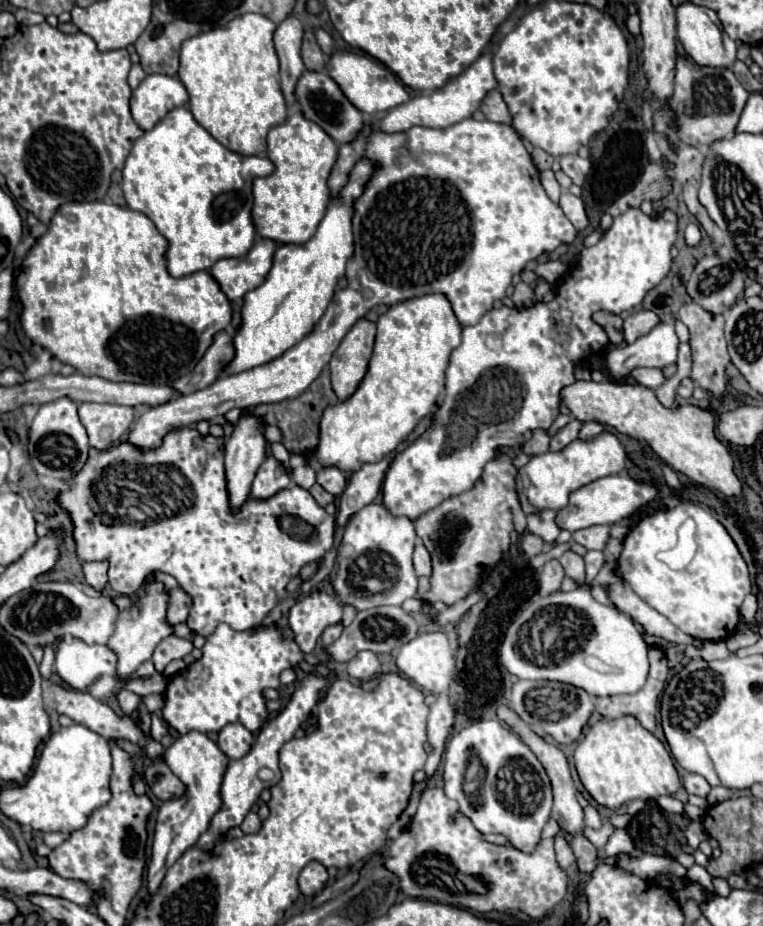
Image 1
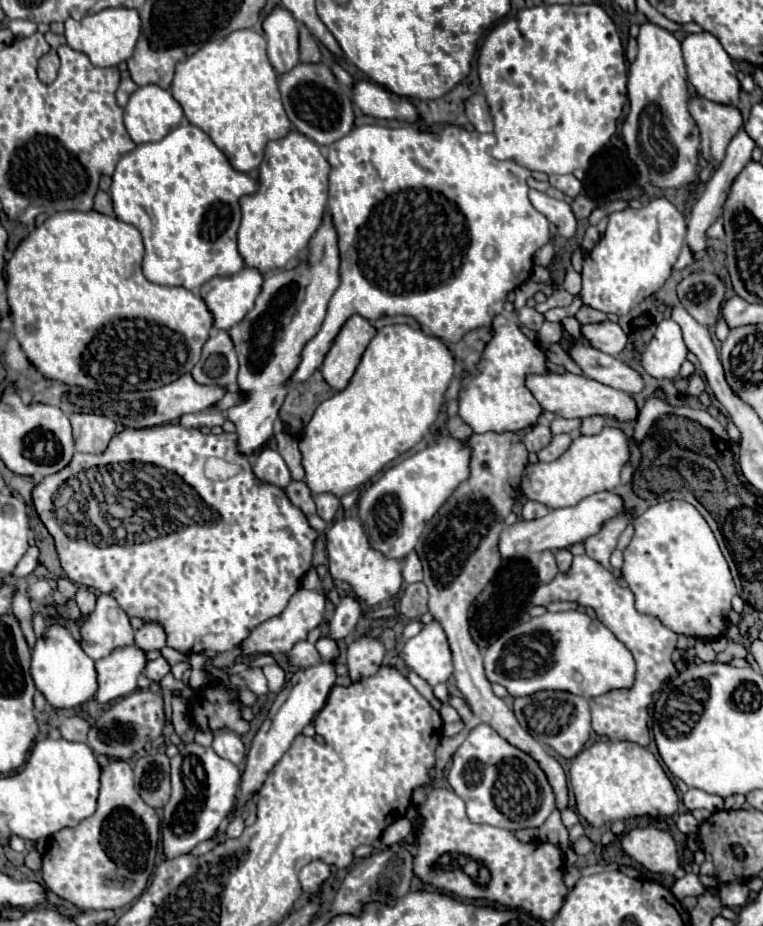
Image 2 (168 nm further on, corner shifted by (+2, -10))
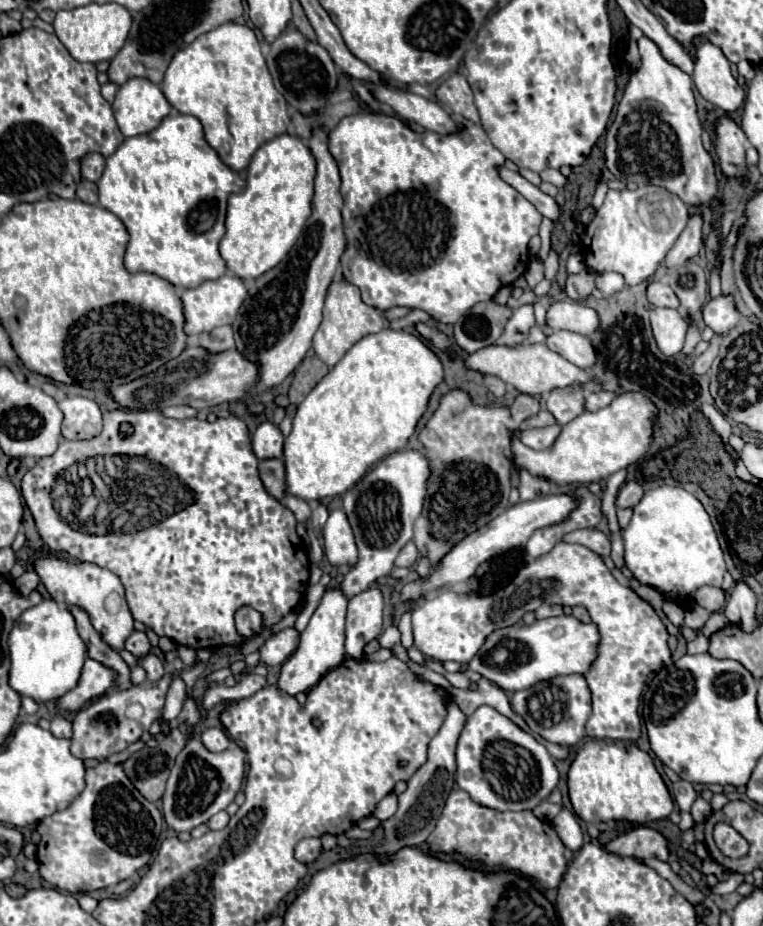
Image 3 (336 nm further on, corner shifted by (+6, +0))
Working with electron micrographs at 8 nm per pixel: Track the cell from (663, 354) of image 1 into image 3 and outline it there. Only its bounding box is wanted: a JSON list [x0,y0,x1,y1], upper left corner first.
[651,309,687,357]

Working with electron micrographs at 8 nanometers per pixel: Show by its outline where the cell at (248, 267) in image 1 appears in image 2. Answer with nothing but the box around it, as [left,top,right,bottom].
[199,267,263,329]

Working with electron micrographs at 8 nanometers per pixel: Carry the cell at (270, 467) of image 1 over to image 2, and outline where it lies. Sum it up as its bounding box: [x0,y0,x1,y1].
[253,447,291,489]

